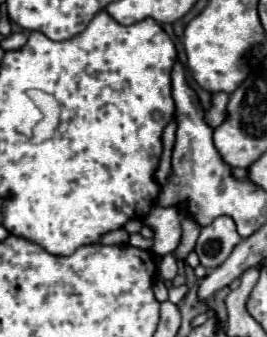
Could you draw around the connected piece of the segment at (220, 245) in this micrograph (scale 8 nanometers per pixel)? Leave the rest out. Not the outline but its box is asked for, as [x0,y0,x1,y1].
[195,216,241,268]

